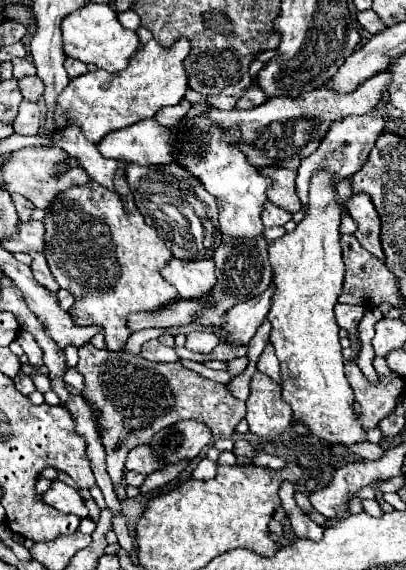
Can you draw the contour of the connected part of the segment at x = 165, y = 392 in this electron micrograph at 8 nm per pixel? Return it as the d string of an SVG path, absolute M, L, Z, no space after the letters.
M86 344L78 350L80 362L76 370L86 378L84 396L98 406L102 426L102 444L106 448L108 474L114 484L124 476L124 462L132 448L150 444L152 436L180 420L204 422L214 438L230 438L236 424L246 416L246 404L236 400L226 384L208 380L182 364L152 364L136 354L98 350Z

